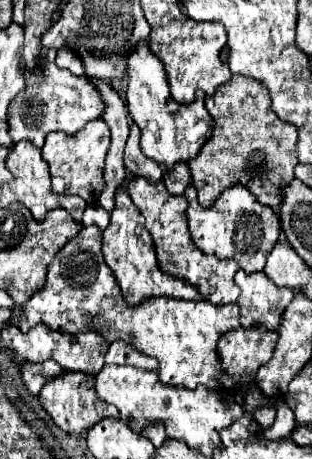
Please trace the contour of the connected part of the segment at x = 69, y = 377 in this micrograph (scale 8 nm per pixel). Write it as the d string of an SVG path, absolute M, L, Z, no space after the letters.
M64 371L58 377L48 379L48 383L40 391L40 403L46 409L46 413L54 419L54 423L72 435L88 431L94 423L98 423L104 417L120 417L120 411L116 407L106 405L98 395L96 395L96 381L94 377L88 377L84 373L74 373L74 371Z

